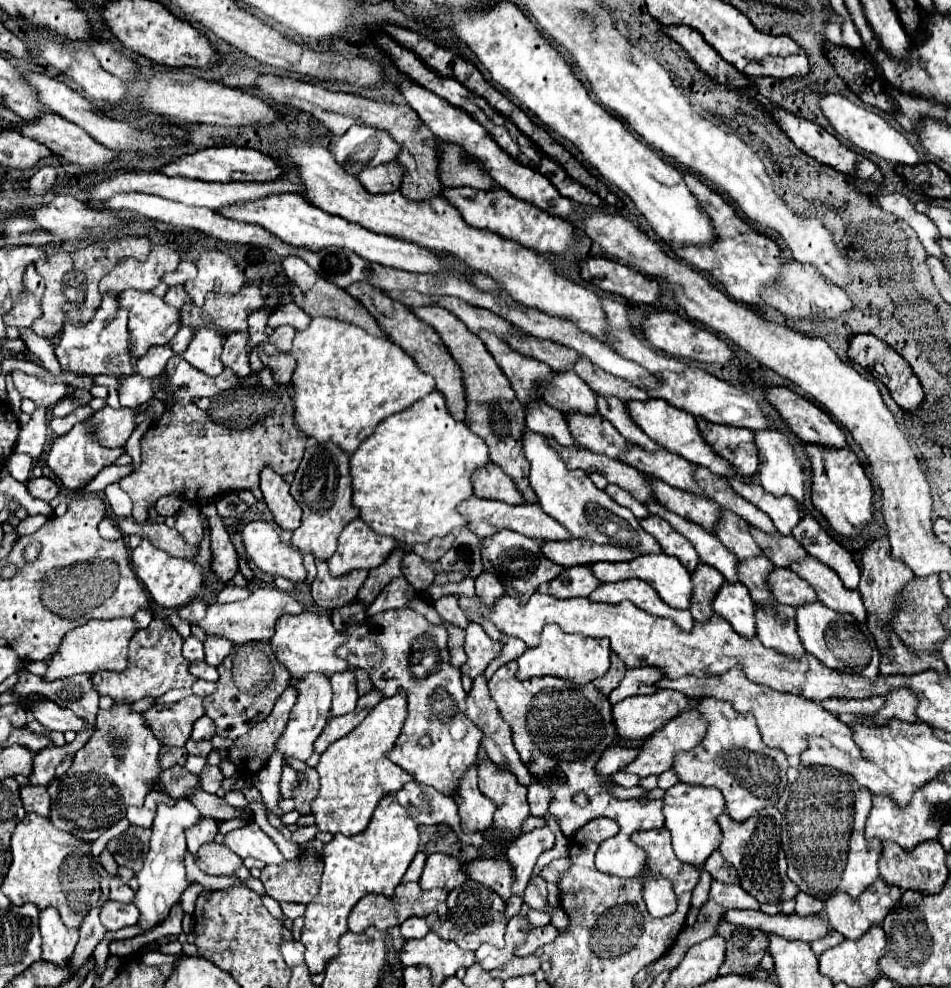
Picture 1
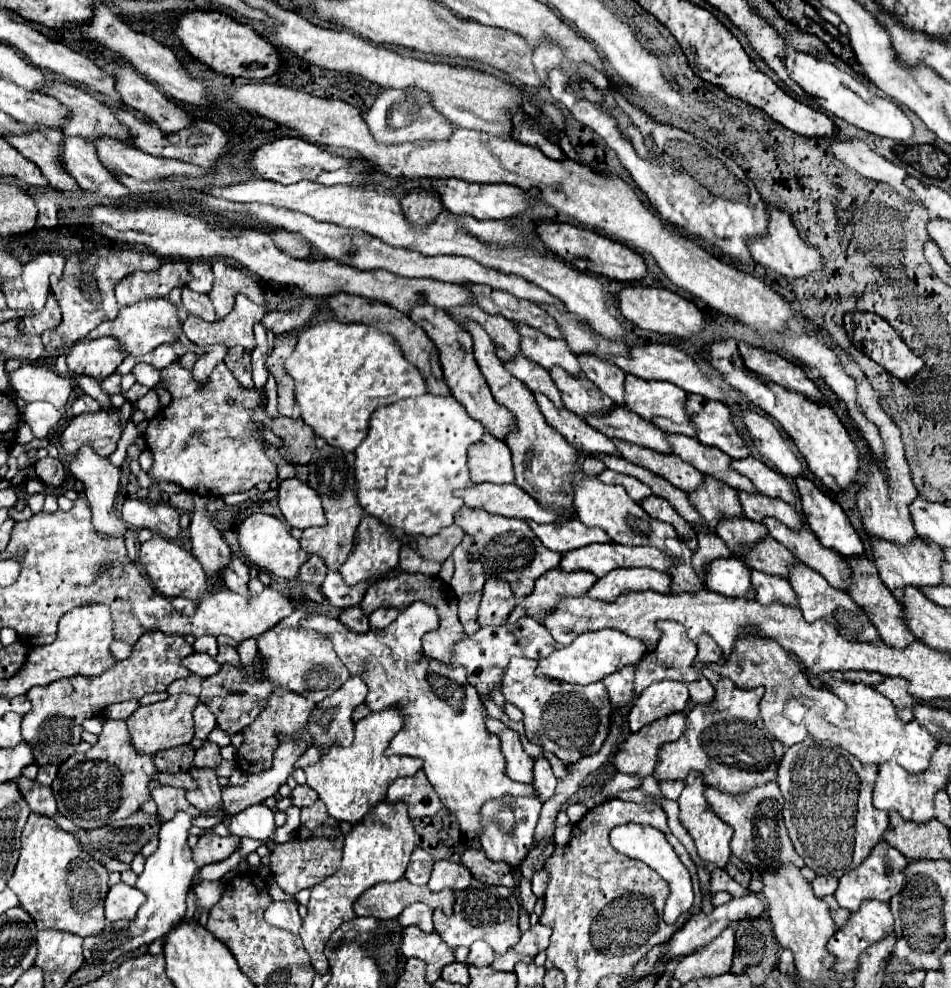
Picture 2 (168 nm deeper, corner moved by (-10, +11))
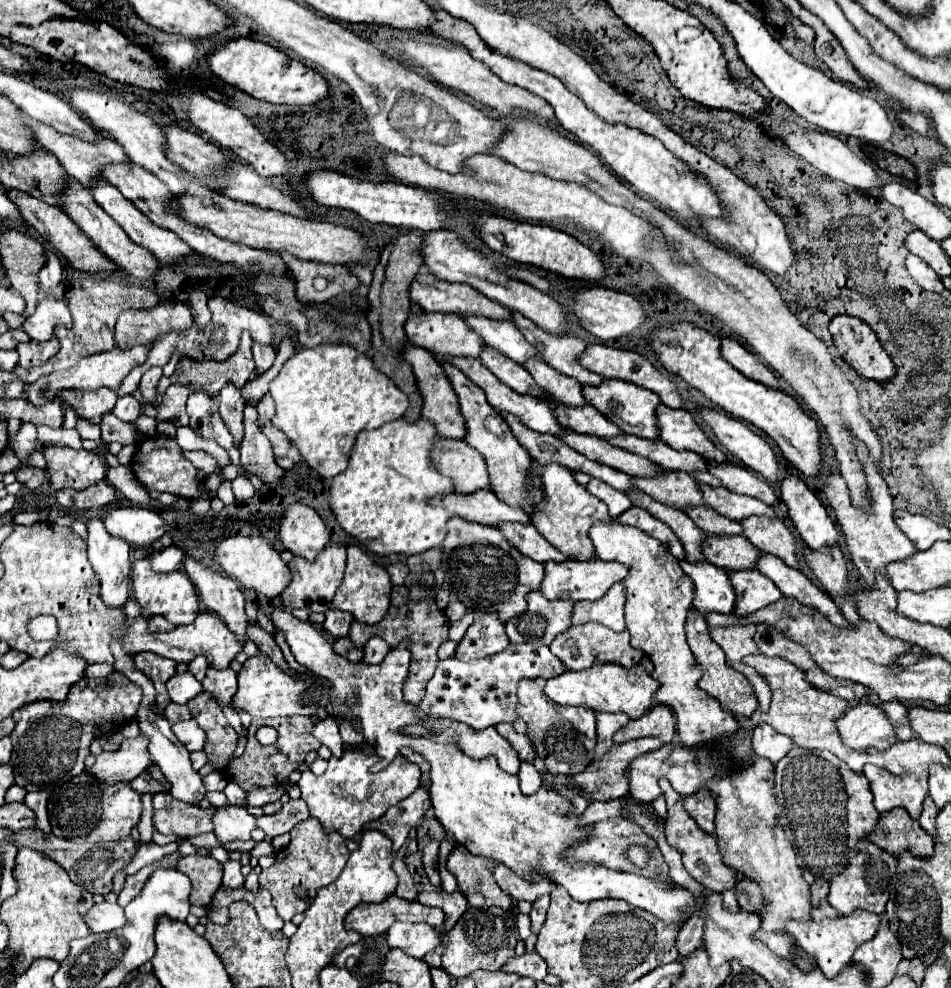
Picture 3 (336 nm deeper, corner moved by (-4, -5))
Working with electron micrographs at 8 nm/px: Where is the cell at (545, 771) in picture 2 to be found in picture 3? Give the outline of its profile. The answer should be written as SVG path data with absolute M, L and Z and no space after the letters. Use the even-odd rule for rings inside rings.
M522 762L520 764L520 770L518 770L518 778L520 778L520 788L524 794L534 794L540 786L542 786L542 780L540 780L540 774L536 772L536 768L528 762Z

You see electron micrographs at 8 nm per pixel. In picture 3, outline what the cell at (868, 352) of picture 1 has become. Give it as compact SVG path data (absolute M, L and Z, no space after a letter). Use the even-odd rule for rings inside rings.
M840 314L840 316L834 316L832 322L830 322L830 334L832 334L832 340L834 340L834 346L838 350L838 354L864 378L870 378L870 380L876 380L876 382L886 382L894 376L894 364L890 360L890 356L884 352L882 344L878 342L876 334L872 332L872 328L854 318L854 316L848 316L848 314Z

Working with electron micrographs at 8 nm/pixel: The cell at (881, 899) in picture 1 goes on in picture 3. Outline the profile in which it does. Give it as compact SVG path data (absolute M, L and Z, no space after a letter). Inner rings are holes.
M860 840L856 856L830 882L830 892L828 892L830 906L834 906L842 916L848 916L850 912L854 912L858 908L874 912L874 914L882 914L884 906L888 902L888 896L890 896L888 882L894 876L894 870L896 868L894 868L894 856L892 854L888 854L886 850L878 848L876 844L872 844L868 840Z

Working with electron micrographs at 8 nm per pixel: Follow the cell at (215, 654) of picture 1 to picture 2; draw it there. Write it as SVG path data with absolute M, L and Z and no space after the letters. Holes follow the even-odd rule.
M220 646L216 654L216 662L218 664L240 664L238 650L234 646Z

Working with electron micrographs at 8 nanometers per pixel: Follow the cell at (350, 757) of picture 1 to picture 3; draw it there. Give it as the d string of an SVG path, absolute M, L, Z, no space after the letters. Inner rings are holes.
M346 750L342 758L330 758L328 768L322 776L312 774L310 770L302 772L298 782L302 790L302 800L308 804L310 816L318 818L326 832L340 832L344 838L354 838L366 822L378 820L384 812L408 798L420 786L420 768L398 755L390 765L372 774L368 770L368 754L362 750Z

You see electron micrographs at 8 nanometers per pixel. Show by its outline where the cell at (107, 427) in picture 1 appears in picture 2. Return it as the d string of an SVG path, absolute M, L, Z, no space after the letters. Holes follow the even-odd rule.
M112 408L110 412L100 410L94 414L80 414L70 420L66 430L60 436L62 448L72 458L72 452L80 448L80 444L92 444L96 452L102 456L110 456L116 450L116 444L124 432L120 424L120 408Z

